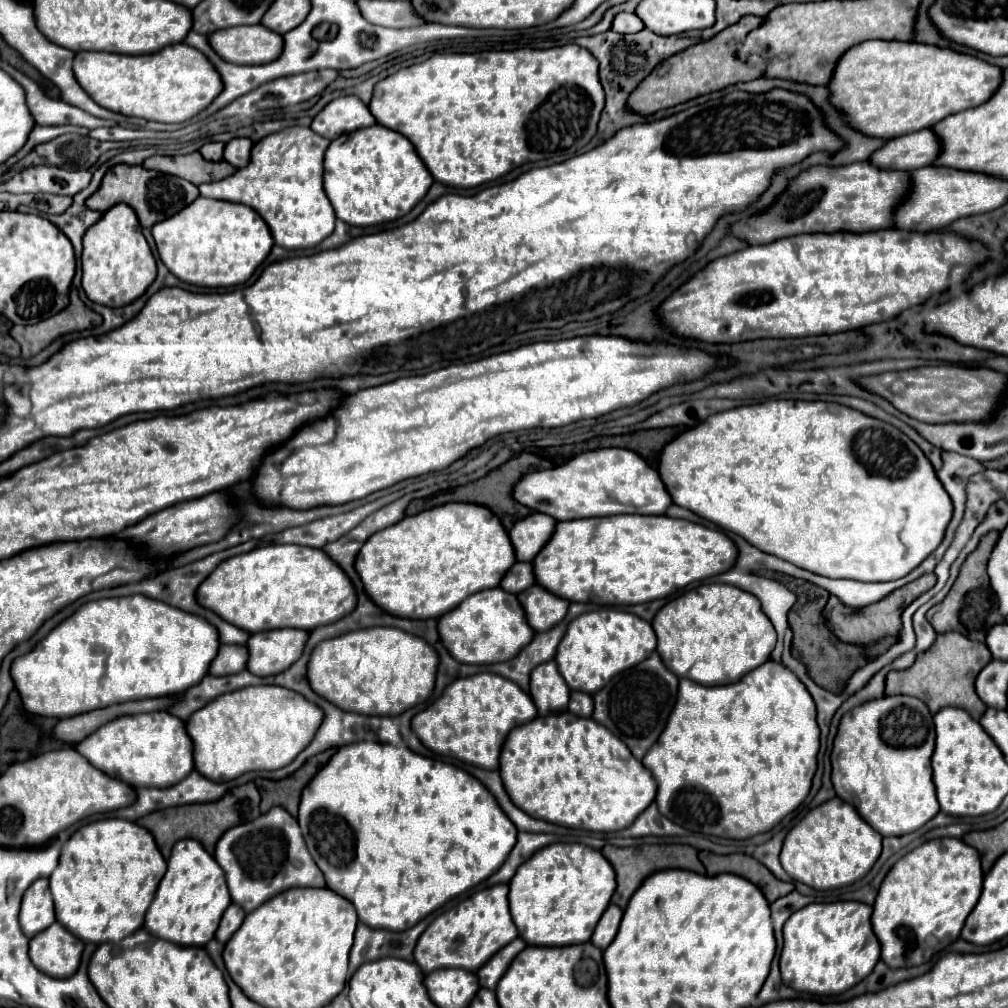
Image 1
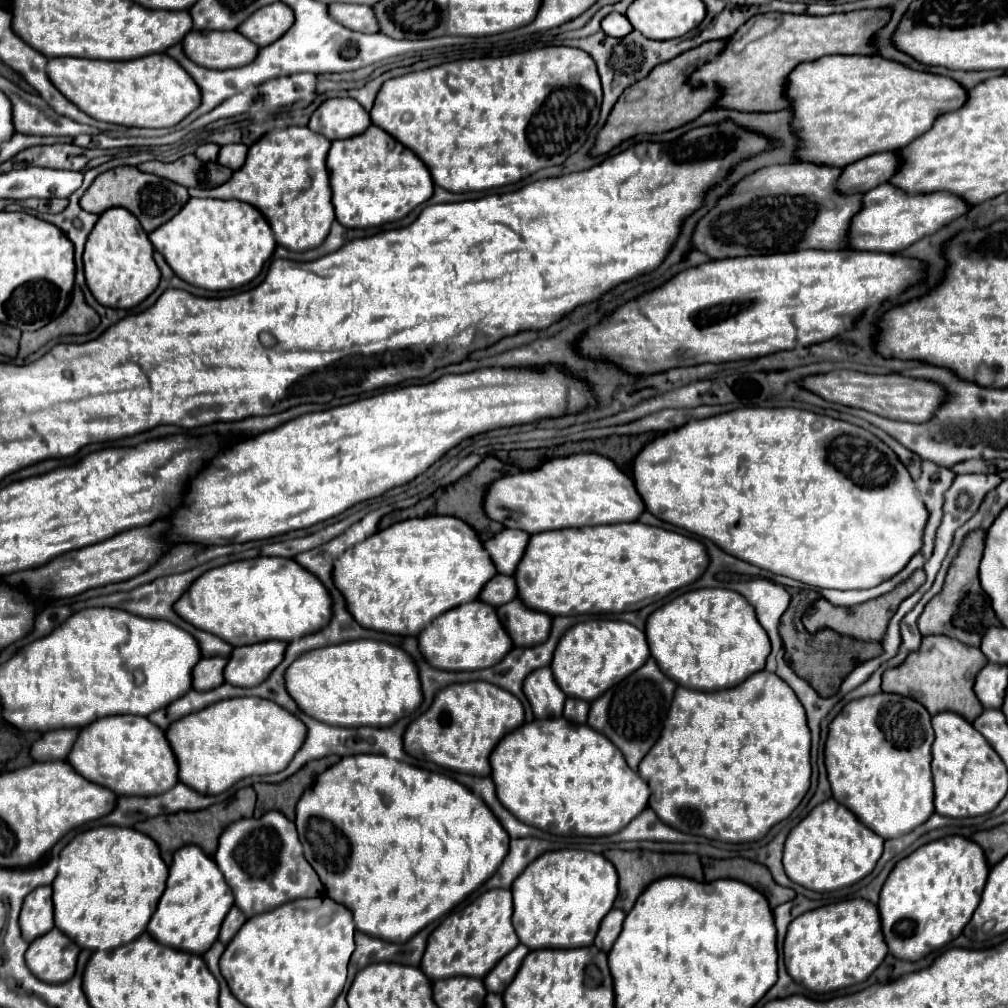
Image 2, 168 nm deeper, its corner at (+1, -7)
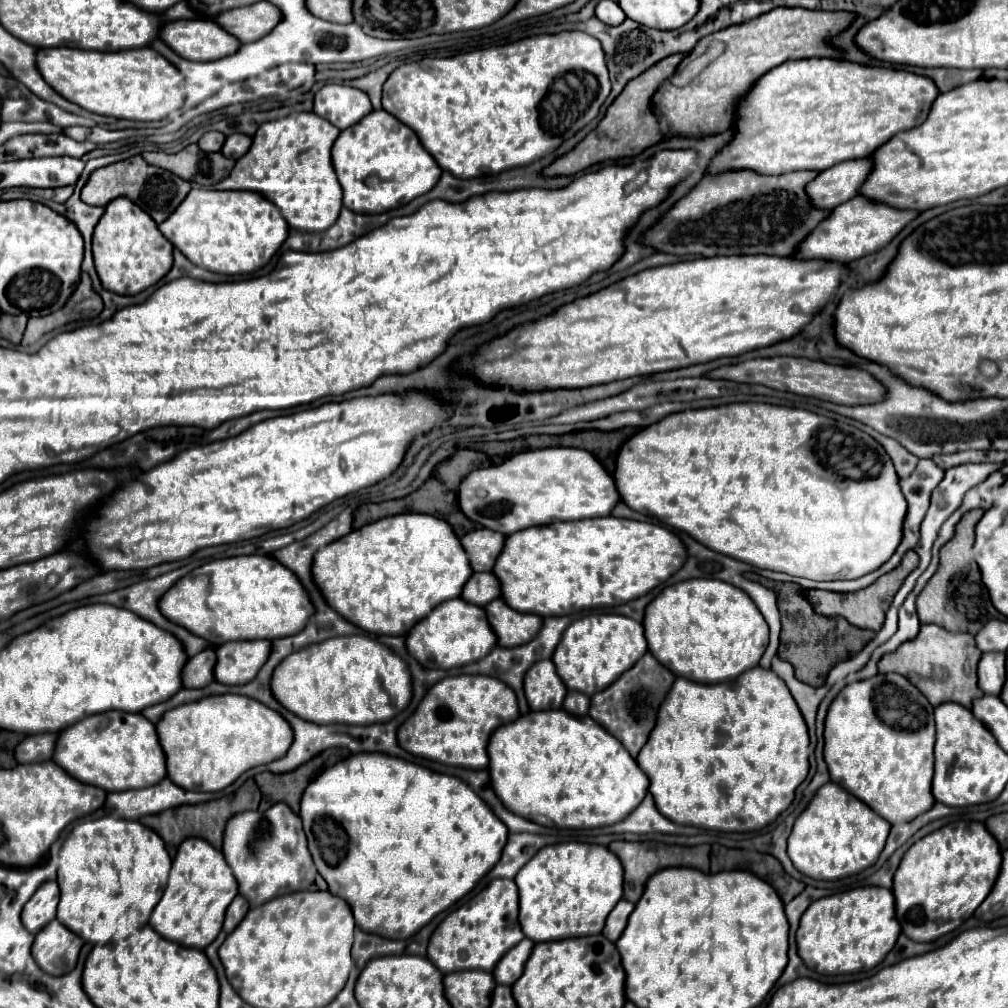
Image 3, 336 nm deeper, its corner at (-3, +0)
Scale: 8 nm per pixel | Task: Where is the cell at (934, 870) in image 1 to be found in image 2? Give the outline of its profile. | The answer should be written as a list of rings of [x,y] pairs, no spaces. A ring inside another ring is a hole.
[[[953,835],[919,847],[889,873],[879,899],[881,929],[889,953],[901,961],[919,961],[961,935],[981,901],[989,867],[983,849]]]

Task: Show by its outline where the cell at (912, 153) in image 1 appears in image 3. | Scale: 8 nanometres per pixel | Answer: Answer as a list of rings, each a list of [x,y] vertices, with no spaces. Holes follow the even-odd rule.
[[[849,160],[829,170],[819,172],[807,184],[807,196],[811,196],[811,204],[823,210],[831,210],[849,198],[855,198],[855,192],[865,182],[867,174],[871,172],[871,160]]]

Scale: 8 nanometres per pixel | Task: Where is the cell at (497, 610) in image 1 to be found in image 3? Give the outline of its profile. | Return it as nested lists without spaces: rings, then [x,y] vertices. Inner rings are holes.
[[[455,598],[439,604],[427,618],[417,622],[405,636],[405,646],[409,656],[413,656],[423,668],[449,670],[487,656],[495,648],[495,634],[491,626],[487,626],[483,608]]]

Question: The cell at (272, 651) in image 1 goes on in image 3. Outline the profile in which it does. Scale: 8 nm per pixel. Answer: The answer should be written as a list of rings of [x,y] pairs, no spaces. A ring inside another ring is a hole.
[[[227,642],[217,648],[215,680],[227,686],[251,682],[269,658],[271,642]]]

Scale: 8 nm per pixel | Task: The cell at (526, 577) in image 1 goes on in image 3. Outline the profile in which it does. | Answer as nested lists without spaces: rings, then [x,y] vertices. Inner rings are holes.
[[[479,572],[473,574],[461,592],[461,598],[465,602],[471,602],[475,606],[485,606],[487,602],[499,598],[499,582],[495,576],[491,576],[491,572]]]

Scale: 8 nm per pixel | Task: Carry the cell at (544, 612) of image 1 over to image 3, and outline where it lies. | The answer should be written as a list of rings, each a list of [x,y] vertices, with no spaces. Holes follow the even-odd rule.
[[[501,598],[489,602],[485,606],[485,614],[499,646],[521,646],[523,642],[531,642],[543,622],[535,614],[519,614],[511,610]]]

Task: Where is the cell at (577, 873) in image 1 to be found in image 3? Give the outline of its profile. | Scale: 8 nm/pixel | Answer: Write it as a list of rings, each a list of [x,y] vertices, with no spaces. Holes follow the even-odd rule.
[[[563,842],[545,846],[515,876],[519,886],[519,922],[533,942],[601,934],[609,912],[623,896],[623,866],[605,846]]]

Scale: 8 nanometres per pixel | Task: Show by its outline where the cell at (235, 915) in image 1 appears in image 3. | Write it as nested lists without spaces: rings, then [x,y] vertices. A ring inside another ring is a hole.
[[[235,896],[233,902],[229,904],[227,912],[225,912],[225,924],[223,924],[223,930],[229,934],[235,930],[235,926],[245,918],[249,910],[249,902],[243,898],[243,896]]]

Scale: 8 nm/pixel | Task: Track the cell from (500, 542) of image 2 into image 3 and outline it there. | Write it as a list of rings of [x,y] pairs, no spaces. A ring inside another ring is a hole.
[[[473,530],[467,532],[465,536],[459,538],[465,554],[469,556],[471,562],[471,570],[475,572],[489,572],[495,562],[495,558],[499,556],[501,548],[503,548],[503,540],[505,536],[493,530]]]

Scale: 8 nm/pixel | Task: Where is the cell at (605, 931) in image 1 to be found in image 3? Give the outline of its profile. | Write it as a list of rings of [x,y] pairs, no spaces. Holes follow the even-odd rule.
[[[619,900],[619,904],[611,910],[611,914],[609,914],[609,918],[607,918],[607,924],[605,924],[605,928],[603,928],[603,936],[605,936],[607,940],[611,940],[611,942],[617,942],[617,940],[619,940],[619,936],[623,934],[625,926],[627,926],[627,920],[629,920],[633,908],[635,908],[633,902]]]

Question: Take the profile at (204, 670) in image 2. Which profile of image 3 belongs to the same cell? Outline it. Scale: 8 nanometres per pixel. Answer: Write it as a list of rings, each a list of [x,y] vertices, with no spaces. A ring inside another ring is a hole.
[[[205,648],[203,652],[189,658],[183,666],[181,680],[185,688],[203,688],[213,682],[213,666],[215,666],[215,650]]]

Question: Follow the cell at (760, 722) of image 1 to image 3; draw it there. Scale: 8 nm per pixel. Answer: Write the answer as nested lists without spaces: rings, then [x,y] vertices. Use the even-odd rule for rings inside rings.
[[[757,666],[723,684],[697,684],[679,676],[659,708],[655,730],[637,764],[649,778],[659,812],[671,822],[715,832],[757,832],[791,806],[795,788],[809,772],[807,758],[809,734],[791,692],[775,672]]]

